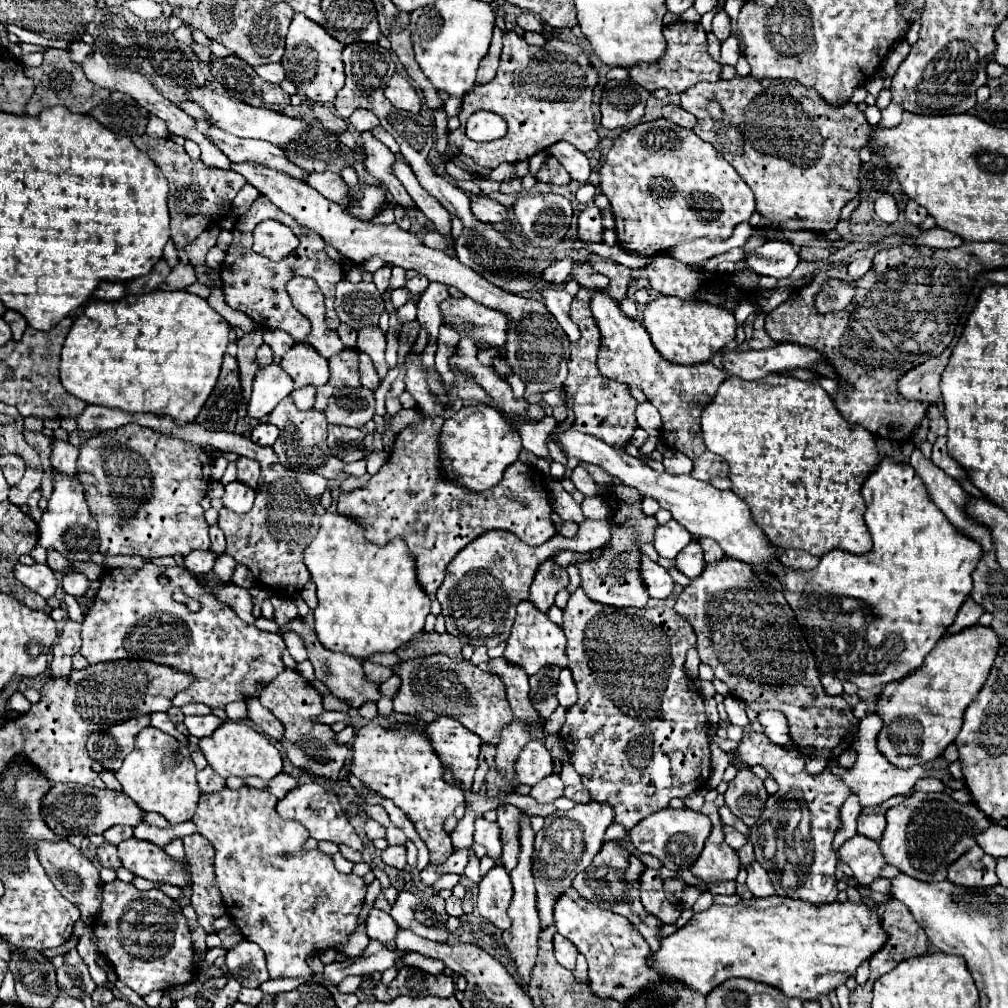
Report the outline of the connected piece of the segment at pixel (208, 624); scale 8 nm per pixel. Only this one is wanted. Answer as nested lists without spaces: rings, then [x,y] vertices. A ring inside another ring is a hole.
[[[146,562],[142,568],[122,566],[102,574],[94,604],[88,608],[82,622],[80,654],[90,664],[140,658],[188,672],[194,680],[188,690],[176,696],[174,706],[180,708],[190,702],[202,702],[210,708],[224,708],[228,702],[248,700],[260,686],[270,684],[284,668],[280,656],[284,648],[280,634],[262,632],[236,618],[236,612],[208,594],[188,570],[180,566],[162,570]],[[160,576],[166,576],[170,584],[162,586],[158,582]],[[174,588],[182,588],[184,594],[196,598],[202,608],[190,612],[186,604],[172,598]]]

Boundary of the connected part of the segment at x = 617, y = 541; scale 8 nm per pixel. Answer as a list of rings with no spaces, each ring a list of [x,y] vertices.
[[[584,464],[584,468],[592,474],[598,486],[610,490],[610,494],[604,496],[608,508],[610,508],[610,522],[612,522],[612,540],[606,548],[598,550],[598,558],[592,558],[590,562],[580,562],[580,578],[582,578],[582,590],[592,598],[594,602],[600,602],[604,606],[614,606],[614,608],[644,608],[648,602],[648,592],[644,590],[644,584],[640,580],[640,556],[642,552],[638,550],[638,542],[652,542],[654,540],[654,530],[656,530],[656,520],[654,516],[646,516],[640,510],[642,498],[636,490],[618,484],[616,478],[610,478],[602,468]]]

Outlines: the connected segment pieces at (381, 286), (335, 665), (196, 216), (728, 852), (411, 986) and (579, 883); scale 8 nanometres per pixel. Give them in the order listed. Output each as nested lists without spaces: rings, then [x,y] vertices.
[[[384,266],[384,268],[380,268],[380,270],[374,272],[374,284],[376,284],[376,288],[380,292],[386,292],[388,280],[390,280],[390,266]]]
[[[296,618],[294,622],[290,622],[284,630],[294,630],[300,634],[300,638],[304,640],[306,644],[306,650],[308,650],[308,660],[314,664],[314,670],[316,670],[316,680],[320,680],[324,686],[328,686],[328,690],[338,698],[338,700],[344,700],[348,702],[350,708],[360,708],[362,704],[366,702],[378,702],[380,700],[380,684],[374,684],[370,680],[366,680],[364,676],[364,668],[362,668],[362,662],[354,656],[348,656],[348,654],[340,654],[340,652],[332,652],[332,650],[326,650],[320,640],[316,638],[316,632],[310,624],[306,624],[302,618]]]
[[[136,136],[132,142],[146,152],[162,174],[168,180],[168,212],[170,212],[170,228],[172,228],[172,242],[176,248],[184,248],[186,244],[194,242],[212,222],[220,220],[228,214],[234,196],[246,184],[244,176],[232,170],[220,168],[206,168],[202,160],[190,160],[186,150],[172,142],[170,138],[150,138],[150,136]]]
[[[704,804],[702,814],[706,814],[714,828],[712,828],[712,836],[706,840],[706,846],[700,854],[700,858],[692,864],[690,872],[704,880],[706,884],[710,882],[728,882],[728,880],[736,880],[738,872],[740,872],[740,860],[736,850],[732,850],[726,842],[724,842],[724,834],[720,828],[720,816],[718,816],[718,808],[714,804]]]
[[[402,966],[394,982],[384,986],[382,982],[376,982],[372,988],[372,994],[376,1000],[392,1000],[396,996],[438,996],[438,998],[448,998],[454,994],[454,982],[450,976],[438,974],[426,974],[418,968]]]
[[[606,842],[600,850],[600,854],[596,854],[596,858],[592,860],[592,866],[588,866],[588,870],[576,874],[572,886],[576,888],[576,892],[586,898],[588,902],[600,906],[602,910],[612,910],[620,916],[626,916],[634,928],[646,938],[646,942],[650,944],[650,950],[652,954],[656,950],[660,950],[660,942],[662,942],[662,936],[660,936],[660,926],[662,922],[648,914],[640,902],[640,874],[646,866],[642,864],[640,858],[632,856],[628,850],[624,850],[622,846],[618,846],[618,842]]]

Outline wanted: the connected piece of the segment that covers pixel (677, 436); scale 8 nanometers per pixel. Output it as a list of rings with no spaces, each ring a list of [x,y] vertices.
[[[596,290],[590,298],[590,310],[596,320],[596,326],[600,330],[600,352],[598,352],[598,370],[610,380],[616,382],[628,382],[636,384],[648,398],[650,404],[654,404],[662,416],[662,434],[666,448],[678,450],[686,454],[694,462],[692,478],[710,482],[714,476],[728,476],[728,464],[724,458],[712,454],[706,450],[700,430],[700,408],[706,408],[716,388],[728,378],[726,374],[720,374],[720,370],[712,362],[702,362],[696,366],[680,366],[672,364],[662,358],[660,352],[654,350],[654,344],[650,342],[650,334],[646,332],[644,324],[636,318],[628,318],[620,308],[618,302],[608,298],[604,292]]]

